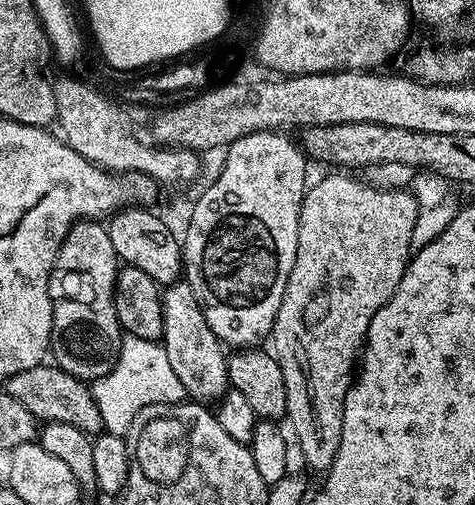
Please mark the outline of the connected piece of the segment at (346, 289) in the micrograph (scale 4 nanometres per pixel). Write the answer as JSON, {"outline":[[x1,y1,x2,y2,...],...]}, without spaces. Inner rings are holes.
{"outline":[[329,171,329,174,306,192,301,204,301,218,299,219,299,243,297,244,297,254,295,255,295,267,291,267,291,275,287,279,287,287,283,295,283,303,279,303,279,311,275,315,273,332,271,334,271,352,277,358,279,367,283,367,283,383,287,386,287,411,285,417,289,421,288,428,293,428,292,436,295,438,295,445,301,448,301,453,305,456,305,461,313,469,328,470,335,455,339,451,339,439,341,438,341,428,343,427,343,407,345,406,345,396,349,390,351,382,355,377,355,366,359,361,359,354,365,344,365,337,371,327,371,319,375,311,379,311,381,305,385,305,395,295,395,287,399,287,399,279,403,279,403,271,409,265,409,259,414,252,411,243,411,235,415,231,415,219,417,218,417,199,412,192,401,189,376,189,373,185,364,185,360,181,360,176,350,175,345,171]]}

